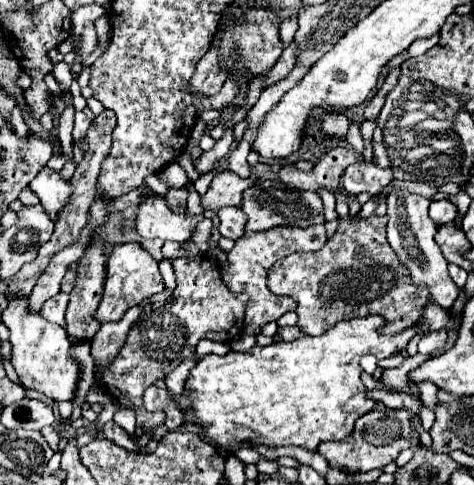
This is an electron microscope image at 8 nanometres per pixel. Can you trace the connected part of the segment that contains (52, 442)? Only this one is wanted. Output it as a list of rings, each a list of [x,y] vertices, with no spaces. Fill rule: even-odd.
[[[46,426],[40,431],[49,444],[50,448],[56,453],[60,451],[58,443],[60,440],[60,435],[58,431],[53,426]]]

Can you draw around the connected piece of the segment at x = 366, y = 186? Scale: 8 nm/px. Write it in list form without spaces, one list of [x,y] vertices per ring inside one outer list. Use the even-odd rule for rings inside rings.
[[[359,160],[345,170],[343,188],[353,196],[357,196],[361,192],[375,196],[383,186],[387,186],[393,180],[395,178],[393,178],[391,170],[383,170],[383,168],[373,166],[373,162],[361,162]]]

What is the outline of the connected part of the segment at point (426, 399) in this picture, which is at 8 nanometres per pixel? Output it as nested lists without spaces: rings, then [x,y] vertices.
[[[419,382],[415,384],[419,388],[419,394],[421,394],[421,400],[427,408],[435,410],[435,400],[437,400],[437,390],[433,386],[433,382]]]

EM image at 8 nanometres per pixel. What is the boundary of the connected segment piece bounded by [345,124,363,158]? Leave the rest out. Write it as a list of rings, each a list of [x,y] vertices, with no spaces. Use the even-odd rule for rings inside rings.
[[[351,124],[345,138],[347,138],[349,146],[353,146],[353,150],[357,152],[357,156],[361,158],[361,154],[363,154],[363,140],[361,140],[361,134],[359,134],[359,126],[357,124]]]

